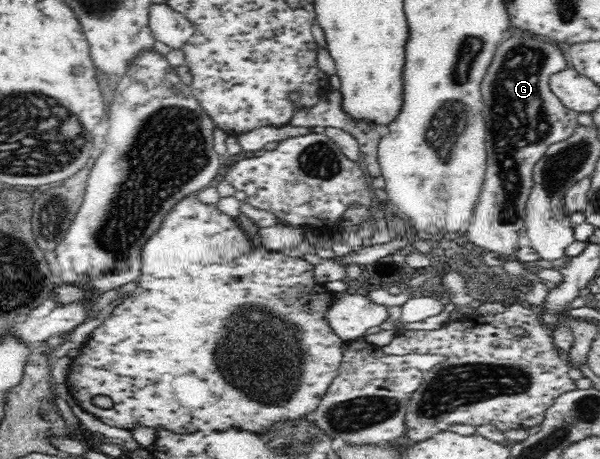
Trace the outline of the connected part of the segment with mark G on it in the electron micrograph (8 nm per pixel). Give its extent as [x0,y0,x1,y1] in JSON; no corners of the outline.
[464,33,578,256]

